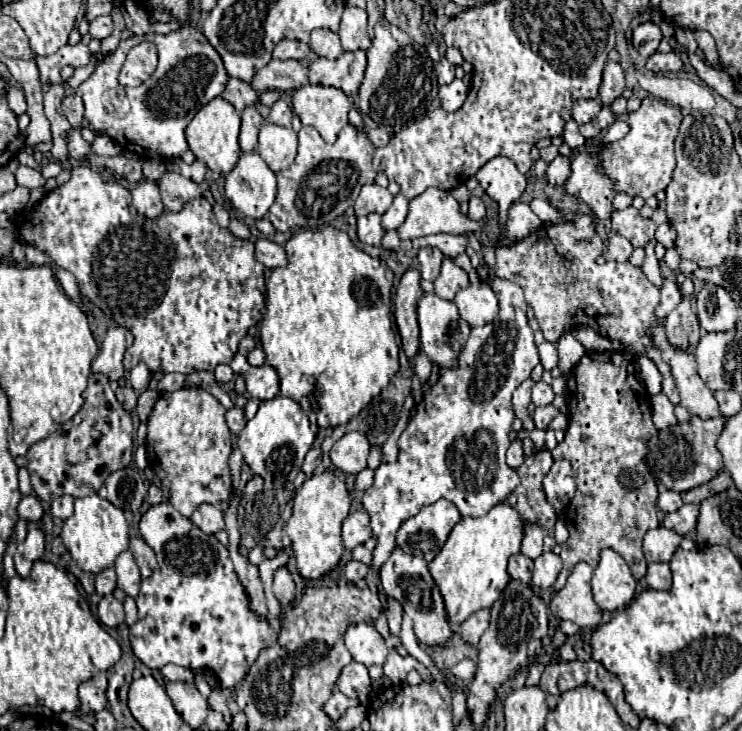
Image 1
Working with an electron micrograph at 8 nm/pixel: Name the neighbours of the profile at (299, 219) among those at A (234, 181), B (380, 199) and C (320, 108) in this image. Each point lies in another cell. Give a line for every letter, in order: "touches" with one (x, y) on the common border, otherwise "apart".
A: touches (275, 194)
B: touches (360, 190)
C: touches (321, 136)

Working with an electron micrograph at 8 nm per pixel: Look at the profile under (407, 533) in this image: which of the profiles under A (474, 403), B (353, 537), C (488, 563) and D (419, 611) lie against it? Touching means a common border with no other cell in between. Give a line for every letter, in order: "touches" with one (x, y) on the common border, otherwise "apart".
A: touches (419, 511)
B: apart
C: touches (446, 540)
D: touches (413, 554)

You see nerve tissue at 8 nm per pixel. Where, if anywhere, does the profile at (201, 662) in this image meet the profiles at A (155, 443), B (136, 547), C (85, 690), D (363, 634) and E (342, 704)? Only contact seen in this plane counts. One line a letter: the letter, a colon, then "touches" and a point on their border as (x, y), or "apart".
A: touches (177, 510)
B: touches (154, 555)
C: apart
D: apart
E: apart

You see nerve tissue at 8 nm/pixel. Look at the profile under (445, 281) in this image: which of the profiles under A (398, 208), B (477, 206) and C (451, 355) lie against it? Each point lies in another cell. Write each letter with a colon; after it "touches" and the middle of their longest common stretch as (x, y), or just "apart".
A: apart
B: apart
C: touches (441, 298)

